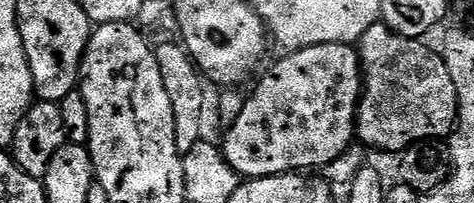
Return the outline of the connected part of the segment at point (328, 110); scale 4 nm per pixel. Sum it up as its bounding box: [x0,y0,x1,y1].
[222,43,362,179]

